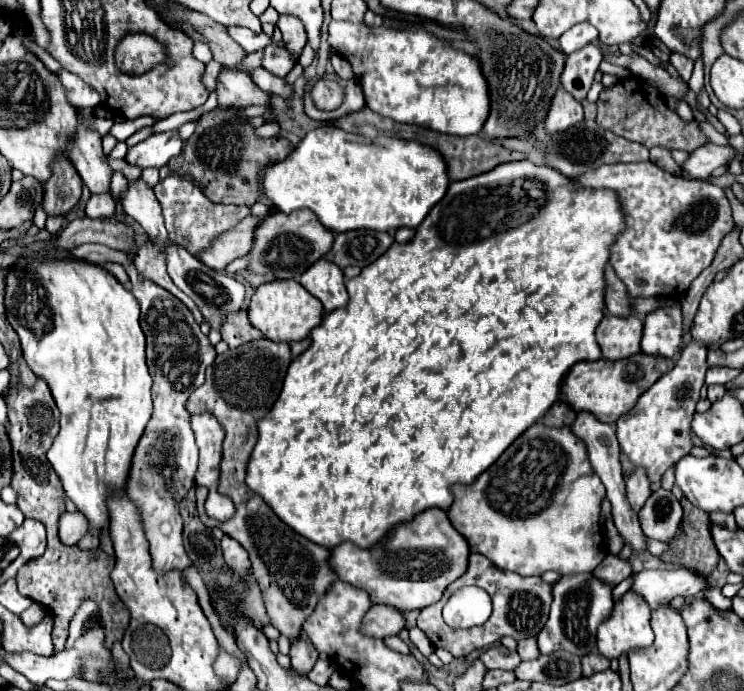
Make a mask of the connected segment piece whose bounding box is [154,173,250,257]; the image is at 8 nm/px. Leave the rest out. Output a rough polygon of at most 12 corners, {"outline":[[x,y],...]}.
{"outline":[[190,179],[154,193],[168,237],[194,257],[236,227],[248,207],[212,203]]}

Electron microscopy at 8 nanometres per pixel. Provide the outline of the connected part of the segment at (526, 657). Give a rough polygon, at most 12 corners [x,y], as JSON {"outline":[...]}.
{"outline":[[536,637],[518,641],[522,661],[536,659],[540,655]]}

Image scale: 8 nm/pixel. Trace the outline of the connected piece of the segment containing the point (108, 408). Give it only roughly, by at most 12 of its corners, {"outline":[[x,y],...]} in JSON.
{"outline":[[18,257],[6,317],[94,533],[152,413],[136,297]]}

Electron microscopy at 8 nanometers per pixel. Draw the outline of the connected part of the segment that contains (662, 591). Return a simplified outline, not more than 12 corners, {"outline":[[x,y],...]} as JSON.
{"outline":[[692,569],[640,571],[632,591],[652,609],[694,597],[708,579]]}

